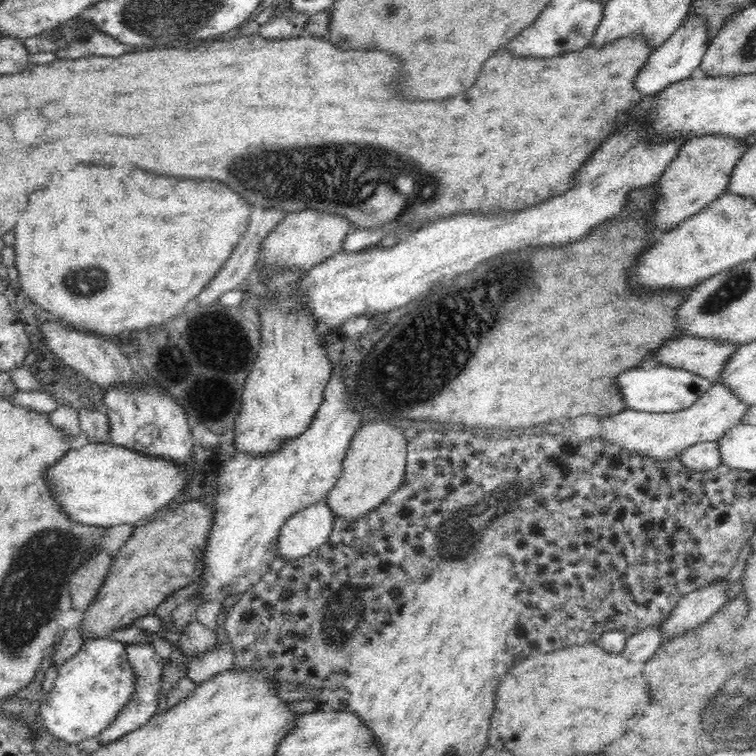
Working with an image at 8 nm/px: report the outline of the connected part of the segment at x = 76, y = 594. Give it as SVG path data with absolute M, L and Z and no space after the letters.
M100 547L91 554L88 561L74 571L69 582L72 608L84 611L91 605L98 589L102 588L102 581L106 578L113 559L106 549Z

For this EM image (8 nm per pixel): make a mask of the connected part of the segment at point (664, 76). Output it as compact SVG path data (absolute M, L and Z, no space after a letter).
M706 16L688 18L662 46L658 46L651 52L649 59L642 65L636 75L636 90L644 95L653 95L669 84L695 75L710 44L705 18Z

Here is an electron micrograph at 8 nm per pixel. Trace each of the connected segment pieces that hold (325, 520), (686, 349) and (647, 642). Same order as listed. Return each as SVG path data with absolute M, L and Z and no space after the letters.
M326 500L295 512L282 525L276 554L284 560L299 559L310 554L328 540L334 519Z
M683 335L682 337L676 337L675 339L670 339L662 343L660 348L653 352L650 364L649 361L646 360L646 366L661 365L669 366L670 368L682 368L698 376L710 379L713 383L718 383L721 382L719 376L728 357L738 349L738 347L738 345L722 344L718 341L712 341L712 339L700 339L698 337Z
M659 623L629 636L621 655L630 662L642 662L648 660L664 642L666 640L661 634L661 623Z

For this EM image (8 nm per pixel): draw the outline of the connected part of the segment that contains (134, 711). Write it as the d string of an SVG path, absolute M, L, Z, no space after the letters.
M125 644L124 648L130 666L134 671L134 675L136 675L136 686L134 686L134 694L130 696L130 702L116 716L116 720L99 734L100 746L104 746L108 742L114 742L114 740L118 740L121 736L145 726L156 715L156 710L158 710L160 704L162 668L165 666L162 657L154 651L154 647L150 644Z

